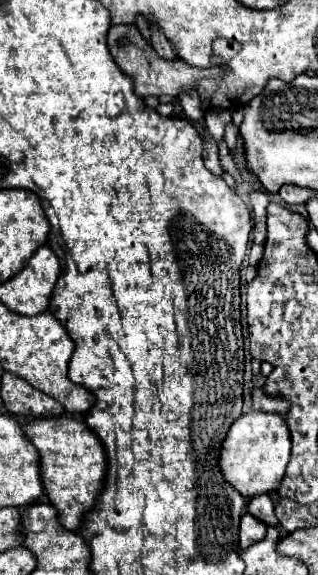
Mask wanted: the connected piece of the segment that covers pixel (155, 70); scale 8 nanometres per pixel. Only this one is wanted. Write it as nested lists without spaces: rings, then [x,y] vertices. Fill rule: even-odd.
[[[136,24],[112,26],[110,34],[108,34],[108,48],[110,48],[114,62],[120,66],[120,70],[134,78],[134,90],[140,98],[148,98],[148,96],[158,96],[158,98],[160,96],[172,96],[172,98],[176,98],[182,92],[194,90],[198,80],[210,78],[210,76],[216,76],[222,72],[222,70],[206,70],[206,68],[190,66],[182,58],[174,58],[174,60],[160,58],[156,54],[156,50],[148,44],[148,40],[140,34]]]

